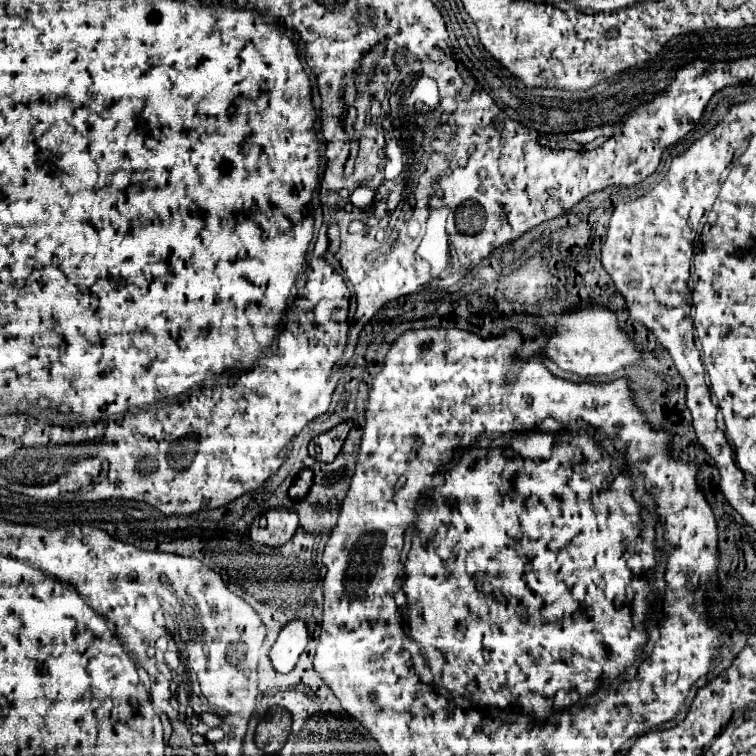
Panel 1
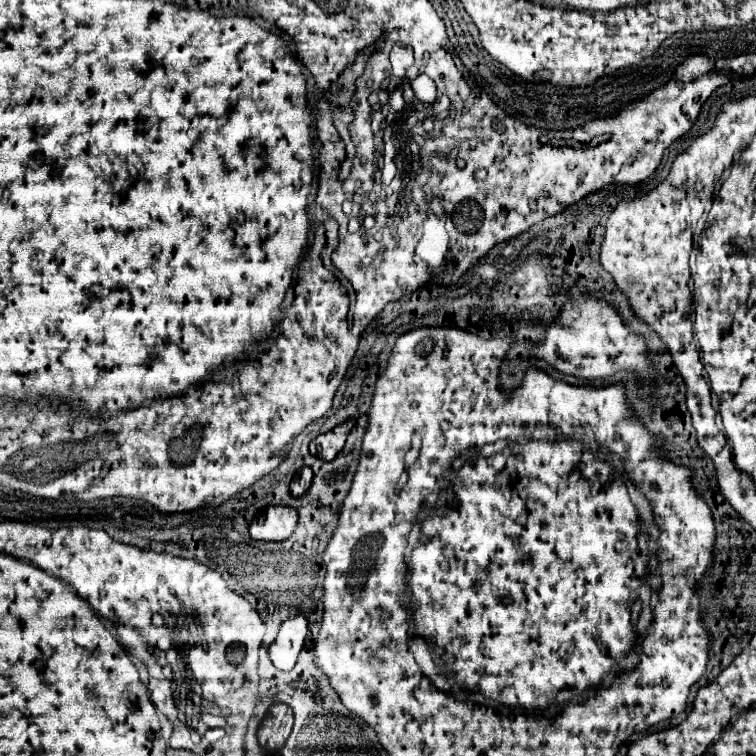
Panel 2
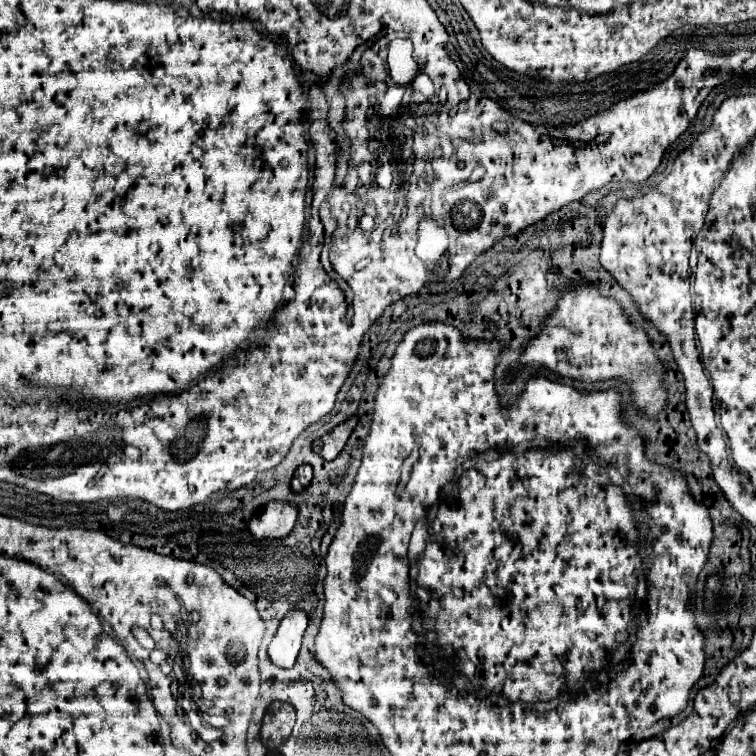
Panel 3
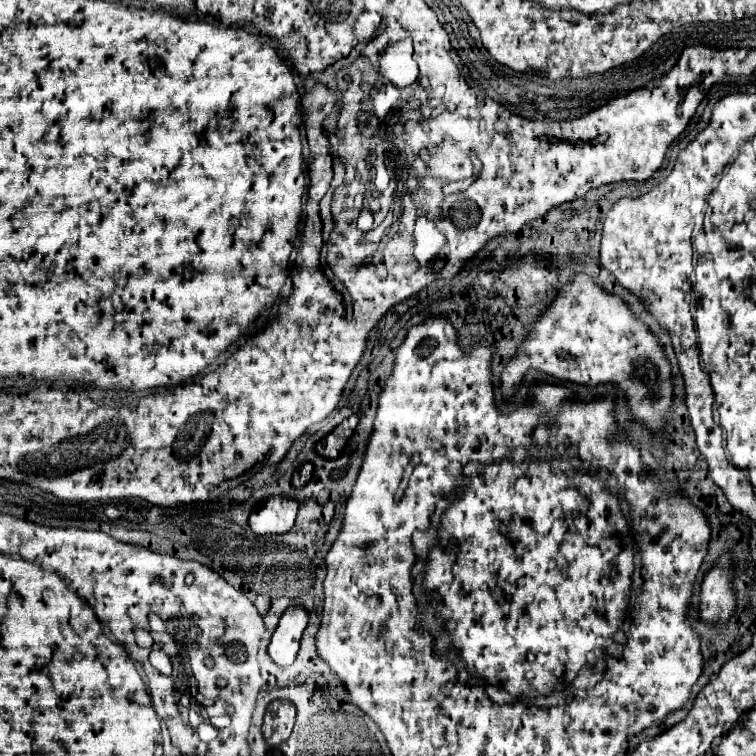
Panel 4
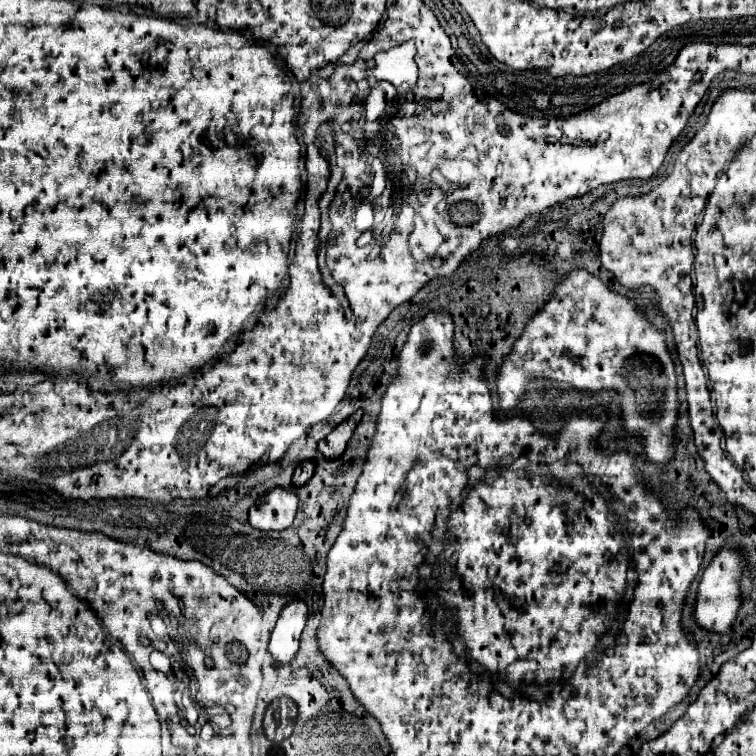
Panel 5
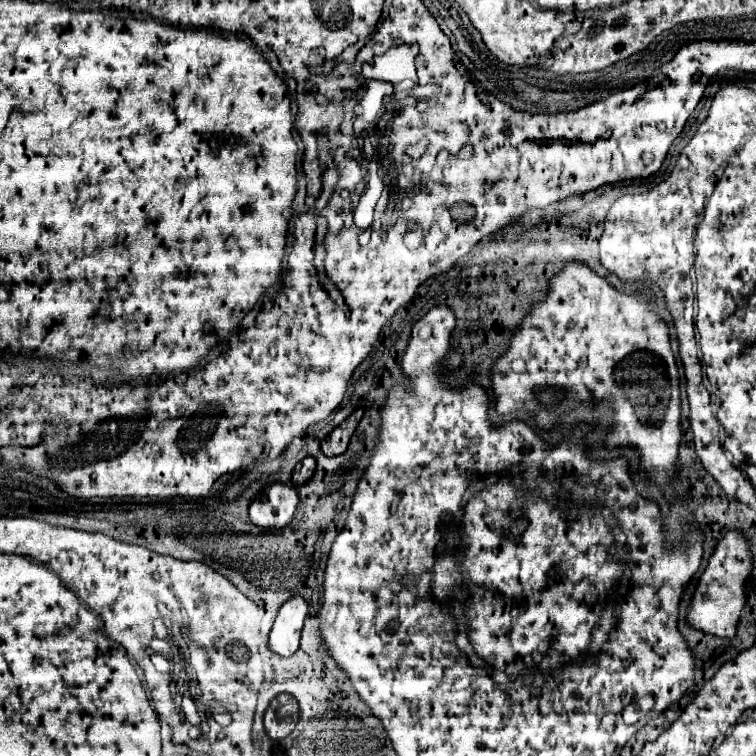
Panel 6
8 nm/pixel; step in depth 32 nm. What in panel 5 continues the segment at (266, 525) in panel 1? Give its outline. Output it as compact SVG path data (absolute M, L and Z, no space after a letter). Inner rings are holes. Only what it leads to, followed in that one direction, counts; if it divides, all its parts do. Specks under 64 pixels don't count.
M272 490L250 508L250 526L260 532L282 532L292 526L298 498L288 490Z

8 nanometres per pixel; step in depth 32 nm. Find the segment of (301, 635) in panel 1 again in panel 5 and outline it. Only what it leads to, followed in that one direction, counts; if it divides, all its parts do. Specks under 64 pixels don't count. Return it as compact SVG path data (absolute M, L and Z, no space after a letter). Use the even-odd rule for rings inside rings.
M294 600L290 602L282 612L276 622L276 628L270 636L270 654L278 664L288 664L292 662L294 654L298 652L300 644L300 634L304 630L304 624L308 620L308 608L304 602Z

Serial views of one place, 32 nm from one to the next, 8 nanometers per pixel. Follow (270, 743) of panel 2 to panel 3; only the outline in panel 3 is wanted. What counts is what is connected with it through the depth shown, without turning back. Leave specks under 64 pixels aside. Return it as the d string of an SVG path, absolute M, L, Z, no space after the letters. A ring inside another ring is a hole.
M272 702L266 710L262 728L260 728L260 740L266 748L278 748L282 746L294 726L294 708L288 702Z

